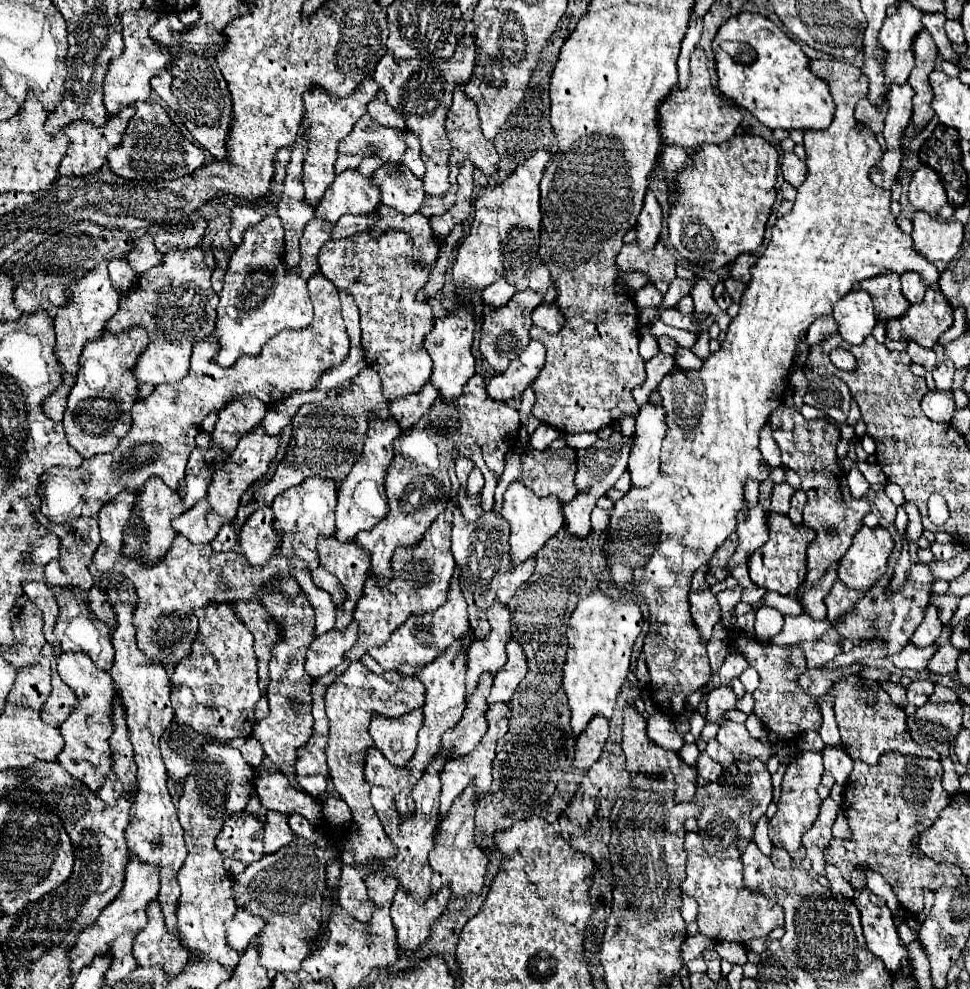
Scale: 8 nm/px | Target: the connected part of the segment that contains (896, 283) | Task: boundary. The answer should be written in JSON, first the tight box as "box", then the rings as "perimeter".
{"box":[854,273,908,323],"perimeter":[[[888,273],[884,277],[872,277],[866,281],[860,281],[854,285],[856,291],[868,291],[874,301],[874,313],[880,323],[890,321],[892,317],[900,317],[904,309],[908,309],[908,301],[902,295],[900,289],[900,277],[894,273]]]}

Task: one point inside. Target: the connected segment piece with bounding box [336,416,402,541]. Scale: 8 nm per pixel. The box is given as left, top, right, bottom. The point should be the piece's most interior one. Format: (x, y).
(362, 503)

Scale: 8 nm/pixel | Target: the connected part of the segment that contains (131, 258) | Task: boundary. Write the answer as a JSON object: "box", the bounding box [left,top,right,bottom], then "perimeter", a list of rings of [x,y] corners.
{"box":[126,233,162,277],"perimeter":[[[146,233],[146,235],[138,237],[138,239],[136,239],[136,245],[134,245],[132,251],[128,253],[128,259],[126,259],[126,261],[128,261],[130,267],[138,273],[138,277],[140,277],[140,273],[146,273],[150,267],[160,265],[162,255],[156,251],[152,235]]]}

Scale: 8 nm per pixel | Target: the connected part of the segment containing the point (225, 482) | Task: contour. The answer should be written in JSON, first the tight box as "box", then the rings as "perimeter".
{"box":[172,425,280,543],"perimeter":[[[256,425],[254,429],[244,433],[242,439],[238,441],[238,447],[236,447],[234,455],[226,463],[226,467],[214,473],[206,497],[202,501],[198,501],[192,509],[188,509],[186,513],[182,513],[180,517],[176,517],[172,521],[172,527],[176,529],[176,533],[184,535],[192,543],[210,543],[224,523],[234,521],[242,493],[252,483],[260,481],[268,473],[270,463],[276,457],[278,443],[280,443],[280,433],[278,435],[268,435],[268,433],[264,433],[264,429],[260,429],[260,425]]]}

